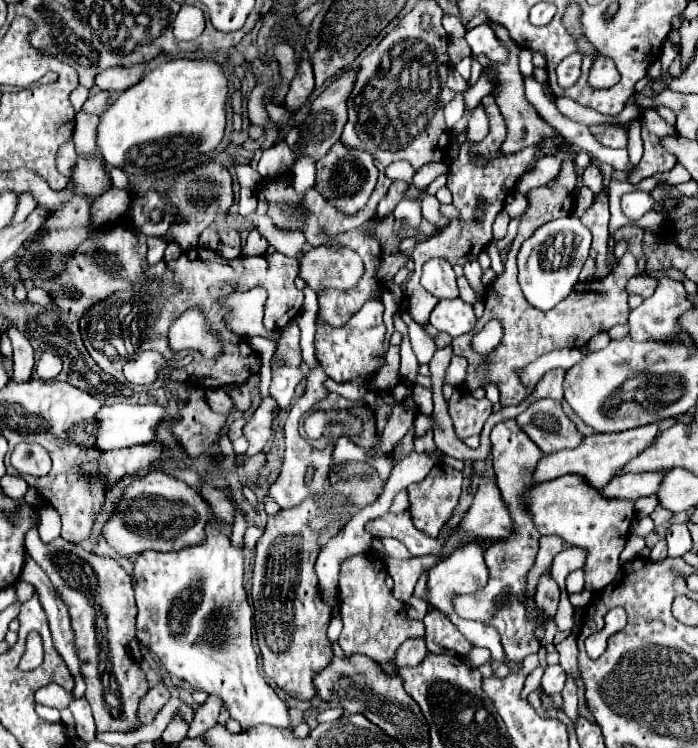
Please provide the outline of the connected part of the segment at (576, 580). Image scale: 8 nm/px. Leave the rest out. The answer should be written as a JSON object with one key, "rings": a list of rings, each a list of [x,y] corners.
{"rings":[[[574,570],[568,578],[566,578],[566,592],[580,592],[584,590],[584,572],[582,570]]]}

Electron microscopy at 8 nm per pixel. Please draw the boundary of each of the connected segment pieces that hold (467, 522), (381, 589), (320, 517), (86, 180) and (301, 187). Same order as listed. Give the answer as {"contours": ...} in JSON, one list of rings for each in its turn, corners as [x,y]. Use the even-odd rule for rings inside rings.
{"contours":[[[[484,480],[476,492],[472,508],[466,512],[462,522],[458,524],[460,530],[454,534],[452,540],[460,540],[464,536],[484,536],[492,540],[500,540],[510,536],[512,520],[510,512],[496,488],[494,480]]],[[[372,552],[350,556],[340,566],[340,618],[344,622],[340,634],[340,648],[344,656],[350,658],[354,654],[364,654],[378,662],[378,666],[386,674],[394,674],[394,656],[400,644],[408,638],[424,636],[424,624],[420,620],[408,618],[406,608],[398,602],[392,592],[386,588],[386,564],[380,562]]],[[[374,474],[370,480],[364,476],[340,480],[334,490],[338,492],[338,496],[332,494],[332,490],[328,488],[326,506],[322,512],[312,500],[304,500],[296,508],[282,510],[276,516],[268,516],[266,530],[256,544],[252,602],[258,646],[262,652],[262,668],[268,678],[278,680],[278,688],[302,702],[308,702],[316,696],[312,678],[334,658],[332,642],[326,638],[330,608],[322,602],[318,594],[318,576],[314,572],[314,564],[320,552],[320,528],[324,528],[342,512],[354,516],[354,512],[378,500],[384,490],[384,484],[380,476]],[[344,496],[352,498],[352,506],[348,510],[342,506]]],[[[78,156],[78,164],[72,176],[74,190],[82,192],[82,196],[102,196],[106,190],[112,188],[112,182],[106,178],[106,168],[102,166],[102,156],[82,158]]],[[[300,158],[292,164],[292,176],[294,176],[294,188],[296,192],[304,194],[308,188],[316,182],[316,162],[310,158]]]]}

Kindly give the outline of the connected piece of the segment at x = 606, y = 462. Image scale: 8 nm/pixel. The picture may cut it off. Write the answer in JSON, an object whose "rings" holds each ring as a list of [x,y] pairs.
{"rings":[[[650,424],[650,426],[632,428],[632,430],[614,432],[614,434],[586,436],[582,440],[582,444],[574,450],[560,450],[560,452],[554,452],[554,454],[544,454],[542,460],[536,464],[536,468],[532,472],[532,482],[540,484],[540,482],[546,482],[546,480],[566,476],[566,474],[578,474],[590,486],[602,488],[610,478],[614,478],[614,472],[618,472],[626,462],[630,462],[634,456],[638,456],[638,452],[648,448],[654,442],[656,434],[658,434],[658,426]]]}

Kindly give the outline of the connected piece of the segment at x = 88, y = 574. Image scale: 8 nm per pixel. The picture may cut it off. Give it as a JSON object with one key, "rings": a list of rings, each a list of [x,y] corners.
{"rings":[[[30,528],[26,534],[26,550],[31,558],[48,574],[52,580],[56,594],[64,600],[68,606],[70,618],[72,618],[72,628],[76,632],[76,648],[78,648],[78,658],[82,666],[82,676],[86,680],[86,700],[94,712],[96,720],[96,732],[130,732],[136,728],[136,710],[138,702],[142,696],[148,692],[148,682],[146,674],[142,668],[138,668],[138,662],[134,662],[128,652],[126,644],[136,636],[136,604],[134,604],[134,588],[132,588],[132,578],[126,574],[126,570],[110,556],[98,556],[92,552],[86,552],[78,544],[66,542],[64,538],[56,538],[48,544],[44,544],[38,536],[36,528]]]}

